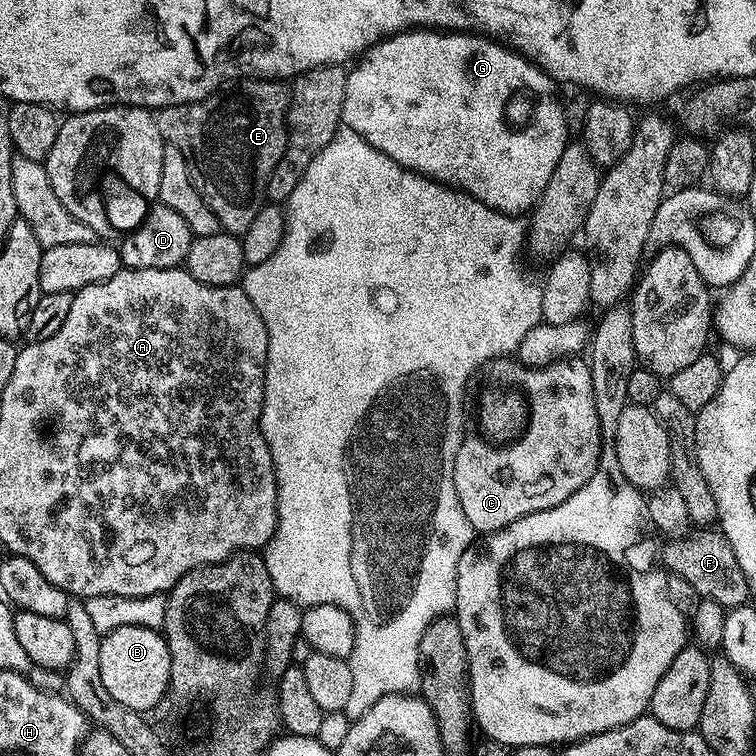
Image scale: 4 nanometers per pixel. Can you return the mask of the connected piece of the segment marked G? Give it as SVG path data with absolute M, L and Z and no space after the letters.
M443 30L397 32L396 35L379 40L376 45L369 48L347 69L347 73L342 113L343 127L354 130L363 140L370 142L370 146L394 158L394 162L409 168L411 172L426 176L430 180L437 180L439 184L446 184L457 192L464 192L478 202L507 216L520 218L531 213L536 207L542 190L546 190L546 182L550 182L550 174L554 174L554 166L558 158L562 158L562 150L570 142L570 133L564 117L564 105L554 87L552 77L544 69L536 67L531 60L525 60L519 52L513 52L511 48L487 36Z

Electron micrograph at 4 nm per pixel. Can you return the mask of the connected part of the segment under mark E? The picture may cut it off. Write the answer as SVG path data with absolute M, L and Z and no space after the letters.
M263 78L245 79L237 88L240 88L237 92L232 92L221 100L219 95L213 94L206 100L199 100L197 104L179 104L159 109L155 117L165 144L178 146L178 150L182 150L188 157L193 181L200 189L206 206L210 206L210 210L218 218L221 229L233 234L243 234L250 222L254 222L254 214L258 214L258 210L264 207L268 179L274 166L278 166L284 147L288 144L286 117L290 92L283 83Z

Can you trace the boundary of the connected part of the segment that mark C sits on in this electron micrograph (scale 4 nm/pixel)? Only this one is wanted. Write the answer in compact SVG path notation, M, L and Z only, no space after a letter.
M560 358L545 368L526 369L524 400L506 400L508 404L524 402L524 412L520 406L520 428L524 426L524 430L500 430L502 422L498 424L498 420L492 420L492 426L486 428L488 432L484 430L484 434L480 434L480 440L464 440L460 444L458 458L454 462L454 490L458 490L462 514L466 514L473 533L491 534L510 526L510 522L518 522L518 518L558 506L590 482L602 455L600 412L596 409L596 400L598 393L592 385L592 369L580 358Z

